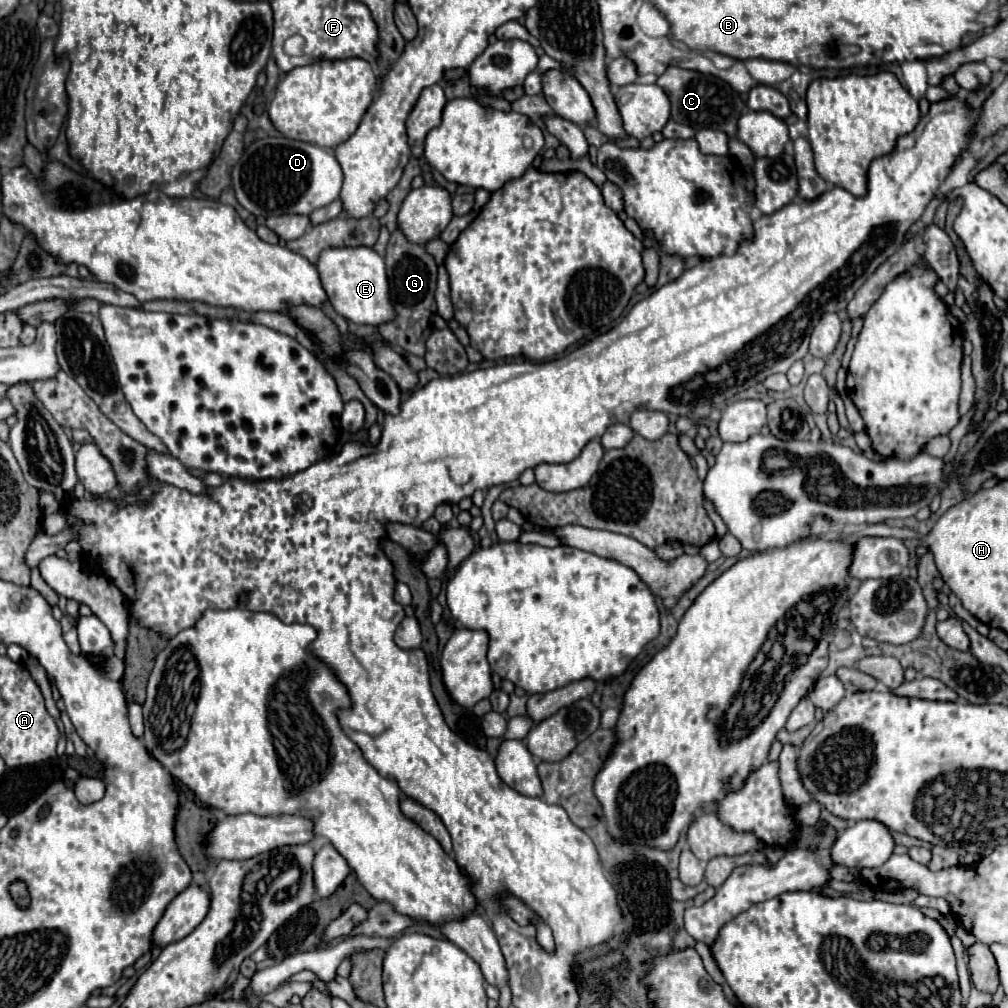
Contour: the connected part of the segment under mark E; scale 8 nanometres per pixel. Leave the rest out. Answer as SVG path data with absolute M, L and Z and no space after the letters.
M327 248L317 262L317 272L331 306L343 318L359 326L379 326L381 322L393 320L385 260L373 248Z

